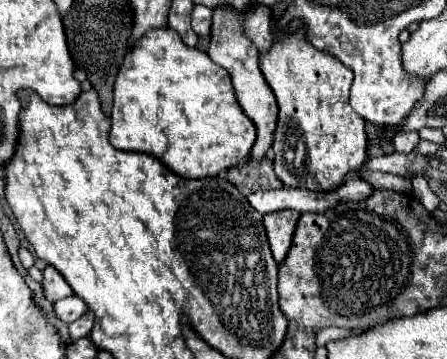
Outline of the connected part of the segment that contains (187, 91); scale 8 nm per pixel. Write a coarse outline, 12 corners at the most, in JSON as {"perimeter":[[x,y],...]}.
{"perimeter":[[148,30],[116,82],[110,144],[216,176],[256,126],[228,72]]}

